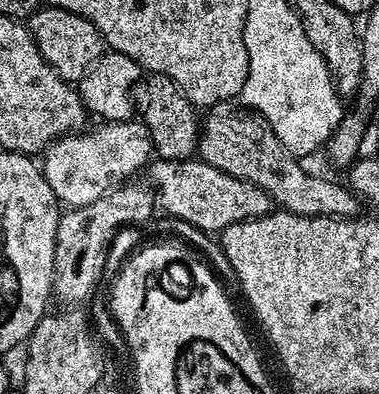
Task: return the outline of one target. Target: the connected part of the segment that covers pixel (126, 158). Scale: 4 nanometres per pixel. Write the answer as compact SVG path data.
M139 119L117 124L97 123L97 128L73 132L52 141L42 153L42 171L61 205L81 208L123 185L153 159L150 130Z

